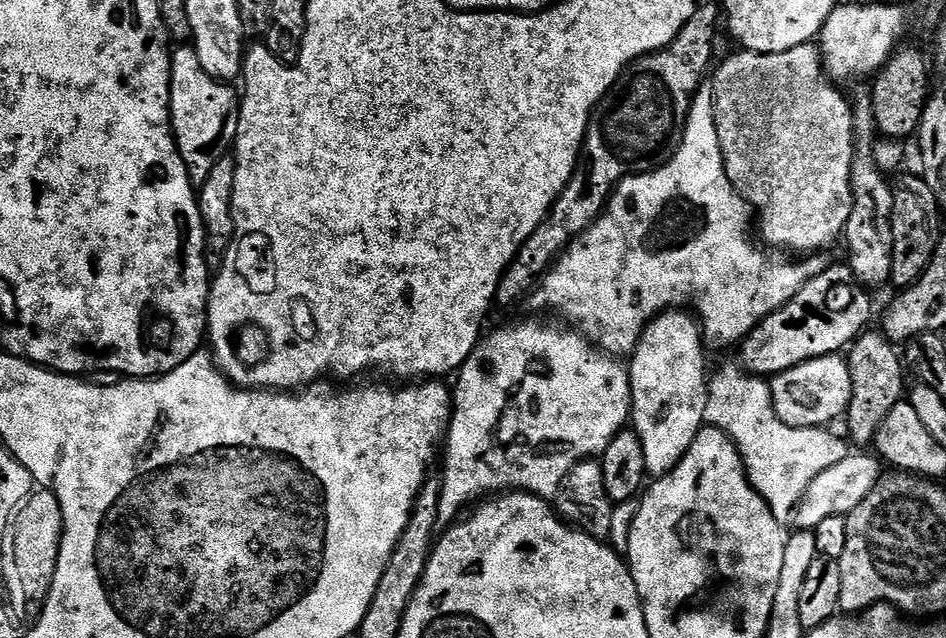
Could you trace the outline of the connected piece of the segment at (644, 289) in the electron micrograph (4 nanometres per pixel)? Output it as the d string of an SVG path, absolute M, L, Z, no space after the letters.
M701 90L692 99L692 108L689 110L688 120L684 124L684 137L676 153L661 168L655 168L652 172L643 172L640 176L627 176L625 180L617 184L616 191L612 193L608 205L600 216L588 227L586 232L577 236L569 244L567 250L557 258L555 264L540 277L531 293L530 301L532 300L533 306L540 312L557 312L558 315L565 316L565 318L560 318L579 329L592 345L602 352L607 352L613 358L623 357L624 348L635 349L637 342L640 341L640 335L644 332L646 325L652 321L653 316L669 310L680 310L685 306L691 309L696 319L700 321L702 335L709 345L717 344L720 348L726 347L727 344L734 343L733 345L735 345L737 342L743 341L745 336L750 335L766 317L774 314L774 310L778 310L786 302L790 302L790 298L794 298L798 294L798 290L802 290L802 286L807 280L817 276L826 267L826 260L823 260L823 255L820 254L812 254L801 259L804 260L801 264L787 264L784 260L775 260L774 257L767 256L767 254L772 254L765 251L755 239L752 241L748 237L748 220L750 224L750 209L730 182L724 169L724 159L718 142L718 130L714 118L712 93L708 90Z

